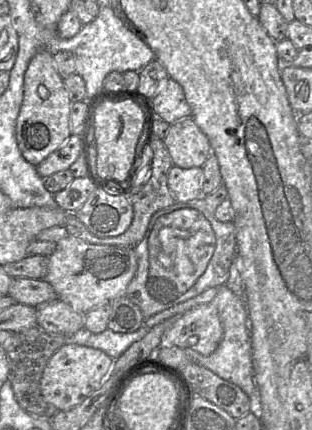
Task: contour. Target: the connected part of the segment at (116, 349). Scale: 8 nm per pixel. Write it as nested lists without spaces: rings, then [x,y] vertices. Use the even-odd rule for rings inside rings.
[[[144,324],[136,331],[130,333],[120,333],[106,329],[101,333],[95,334],[82,330],[82,332],[67,337],[67,343],[76,343],[99,349],[113,359],[117,359],[132,343],[142,339],[149,330],[150,328]]]

